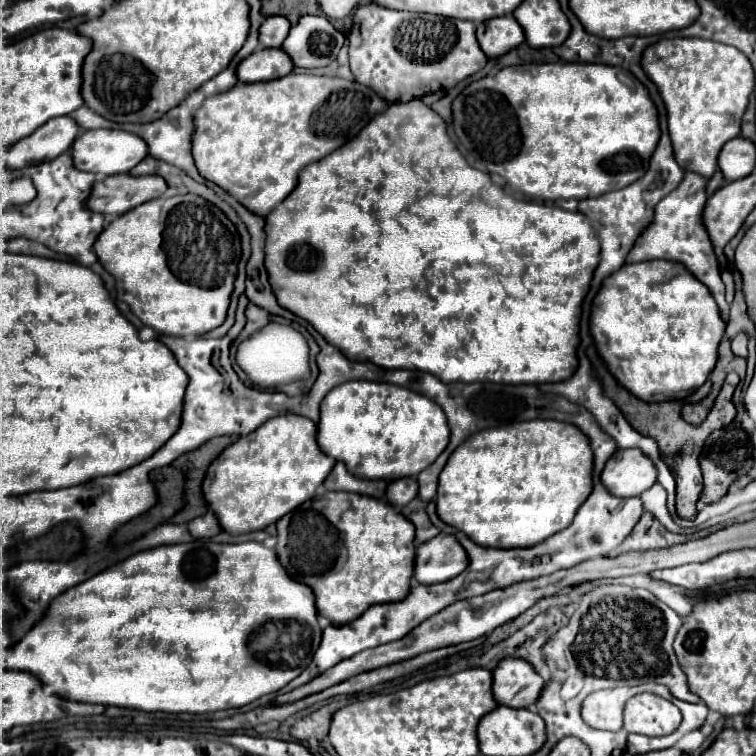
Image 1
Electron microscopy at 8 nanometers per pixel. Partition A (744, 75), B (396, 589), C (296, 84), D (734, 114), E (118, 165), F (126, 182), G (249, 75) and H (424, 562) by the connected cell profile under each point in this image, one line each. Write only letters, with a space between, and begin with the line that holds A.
A D
B
C
E
F
G
H

